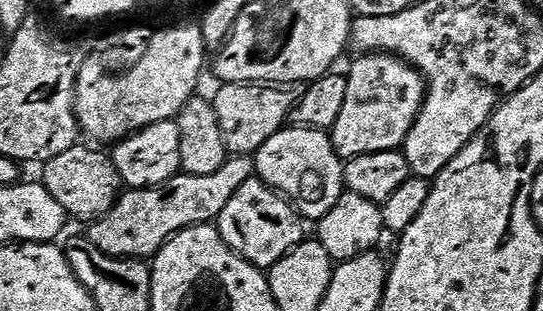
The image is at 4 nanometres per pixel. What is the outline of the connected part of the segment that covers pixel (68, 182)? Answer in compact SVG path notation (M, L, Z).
M78 145L59 153L59 157L44 160L45 172L39 175L40 182L45 184L47 193L63 205L66 216L82 219L85 225L92 225L101 219L116 203L121 201L123 184L119 169L115 169L112 154L103 152L96 146Z

